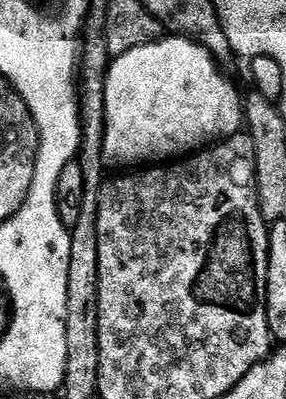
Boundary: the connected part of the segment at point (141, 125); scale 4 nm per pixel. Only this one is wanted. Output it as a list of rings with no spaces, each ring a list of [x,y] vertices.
[[[167,34],[153,41],[152,44],[142,44],[125,54],[114,57],[110,68],[106,69],[107,85],[105,86],[105,110],[107,111],[107,129],[103,139],[103,158],[108,165],[115,170],[135,170],[140,166],[159,166],[164,162],[174,162],[180,158],[186,158],[210,145],[217,144],[221,140],[228,140],[231,136],[240,135],[245,124],[245,107],[239,92],[227,81],[227,76],[215,65],[216,57],[210,48],[203,47],[198,40],[178,34]]]

